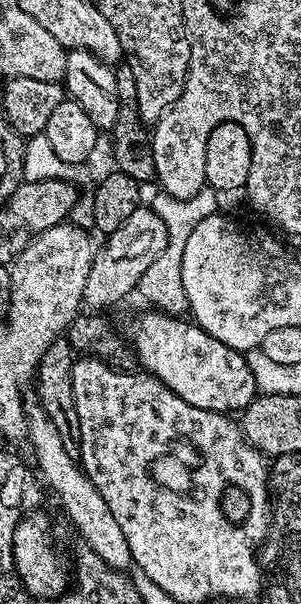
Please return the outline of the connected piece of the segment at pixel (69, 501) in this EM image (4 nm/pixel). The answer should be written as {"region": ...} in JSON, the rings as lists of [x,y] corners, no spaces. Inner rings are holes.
{"region":[[[53,428],[52,432],[26,432],[28,443],[31,444],[36,458],[35,465],[43,478],[43,481],[52,488],[60,498],[60,502],[68,514],[71,522],[85,541],[85,547],[94,552],[96,556],[105,560],[115,570],[127,571],[132,565],[132,553],[130,544],[123,535],[122,528],[118,525],[113,512],[102,499],[101,493],[94,487],[88,475],[80,464],[66,452],[66,448],[60,438],[60,432]]]}

